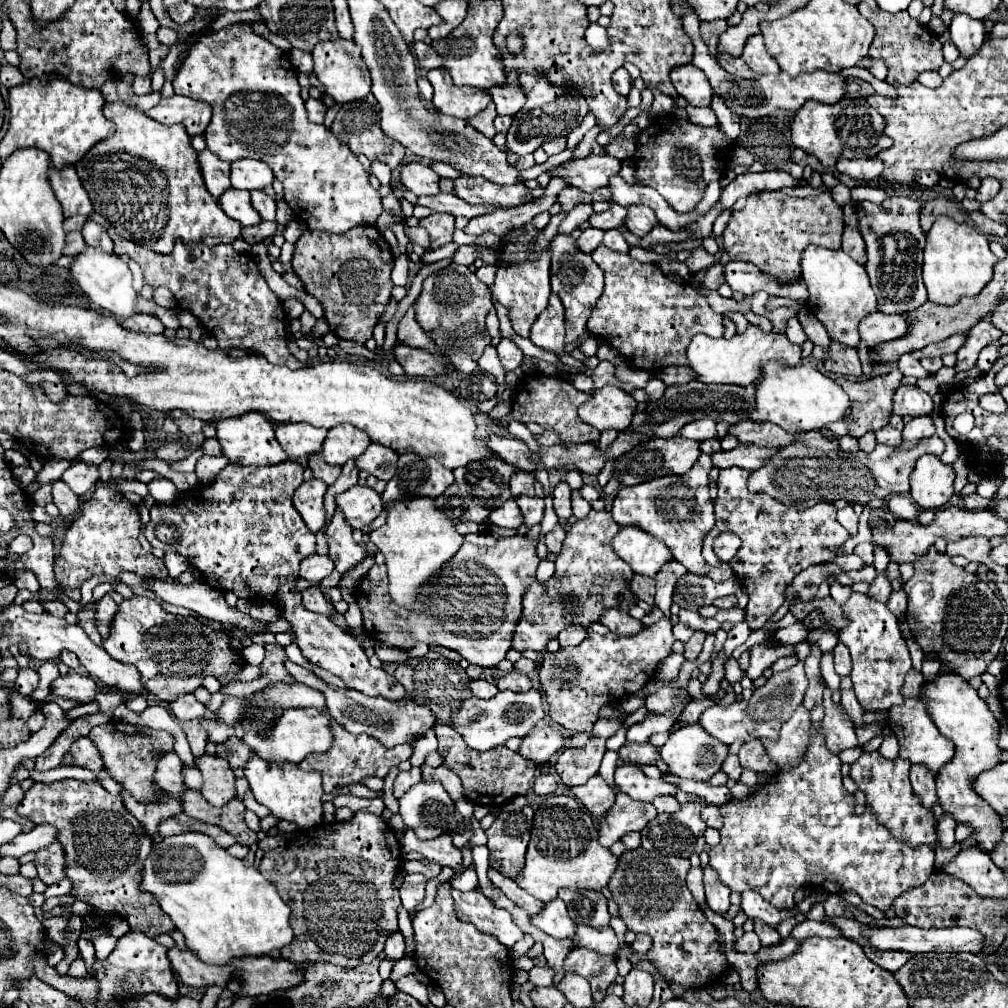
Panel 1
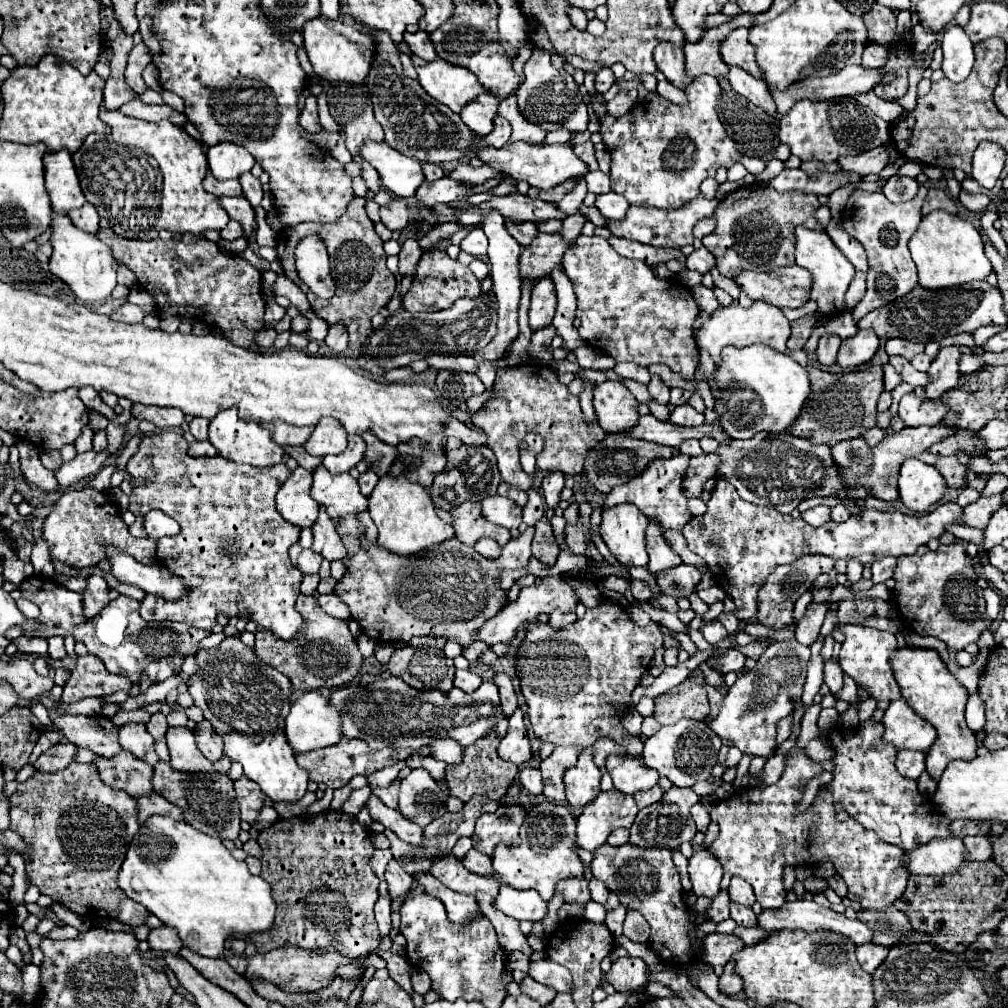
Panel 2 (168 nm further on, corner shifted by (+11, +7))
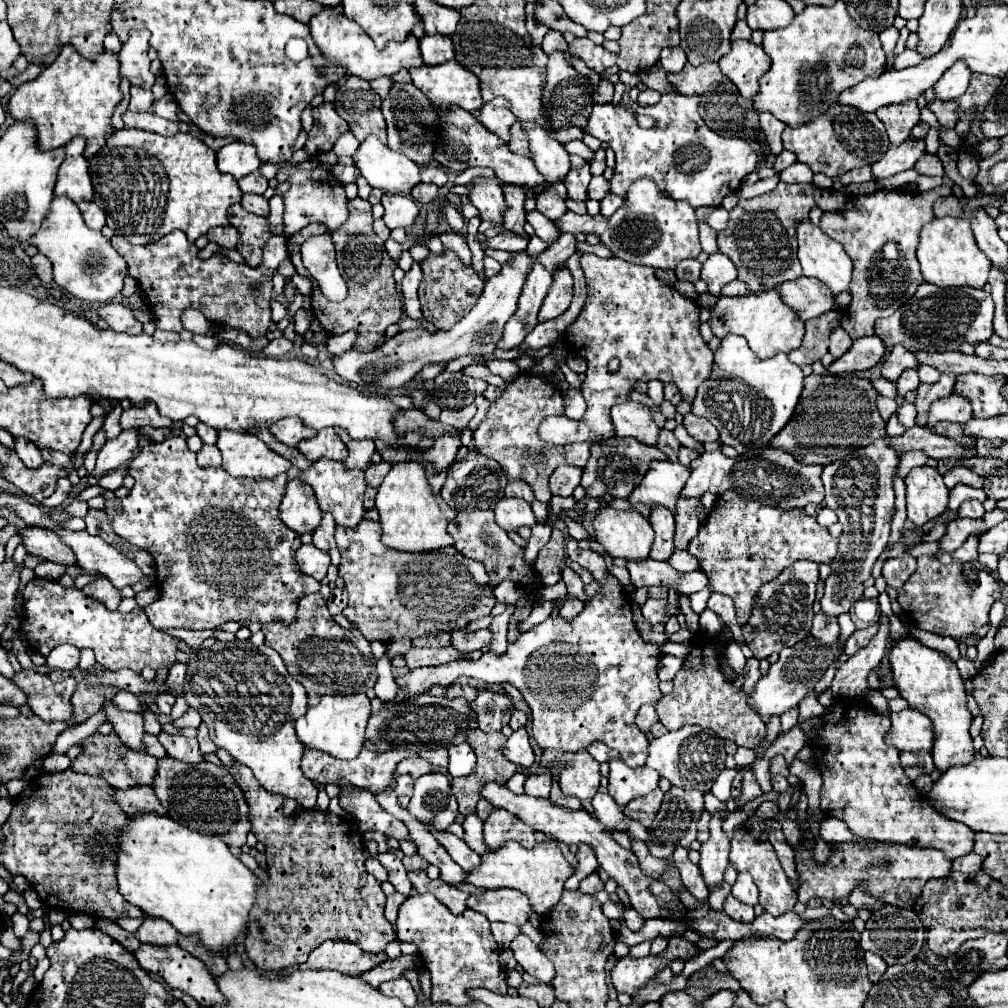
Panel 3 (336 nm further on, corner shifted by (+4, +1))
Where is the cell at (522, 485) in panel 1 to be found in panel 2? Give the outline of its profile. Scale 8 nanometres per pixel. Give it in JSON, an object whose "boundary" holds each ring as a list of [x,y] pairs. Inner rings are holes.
{"boundary":[[[532,365],[500,369],[496,373],[492,397],[472,417],[472,425],[488,435],[486,445],[494,451],[498,459],[502,479],[508,485],[524,491],[534,487],[534,479],[522,471],[518,461],[518,447],[528,431],[538,433],[544,439],[544,449],[536,459],[536,467],[542,471],[562,471],[566,475],[575,475],[583,471],[586,451],[596,447],[596,443],[600,443],[606,437],[604,429],[596,421],[586,423],[578,397],[570,395],[566,385],[562,385],[556,379],[546,379]]]}

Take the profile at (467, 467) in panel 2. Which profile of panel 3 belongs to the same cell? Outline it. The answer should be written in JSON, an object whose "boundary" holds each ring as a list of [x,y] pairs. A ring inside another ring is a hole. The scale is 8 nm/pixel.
{"boundary":[[[469,451],[463,461],[455,461],[447,469],[447,479],[443,483],[441,497],[455,511],[491,509],[497,505],[497,501],[503,499],[505,485],[507,485],[507,477],[495,459],[489,459],[489,457],[481,455],[479,451]]]}

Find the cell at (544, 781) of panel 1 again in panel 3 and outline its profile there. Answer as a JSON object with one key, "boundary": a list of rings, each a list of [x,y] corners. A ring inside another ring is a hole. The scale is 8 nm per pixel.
{"boundary":[[[529,775],[525,781],[525,793],[527,795],[535,795],[535,797],[543,797],[547,799],[551,791],[551,775]]]}

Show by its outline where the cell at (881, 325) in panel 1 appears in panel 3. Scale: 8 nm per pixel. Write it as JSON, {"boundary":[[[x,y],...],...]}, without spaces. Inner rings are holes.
{"boundary":[[[923,283],[907,305],[899,307],[899,311],[891,317],[875,323],[875,333],[887,347],[903,345],[913,353],[919,349],[957,351],[963,343],[981,343],[993,335],[993,311],[995,303],[991,293],[983,289],[939,289],[931,283]]]}

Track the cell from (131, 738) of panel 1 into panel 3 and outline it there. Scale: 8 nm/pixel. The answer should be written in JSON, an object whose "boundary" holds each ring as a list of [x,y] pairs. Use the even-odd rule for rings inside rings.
{"boundary":[[[23,669],[15,673],[13,683],[29,695],[27,705],[43,721],[71,721],[73,709],[69,699],[77,685],[75,677],[67,677],[59,683],[53,683],[47,675]]]}

